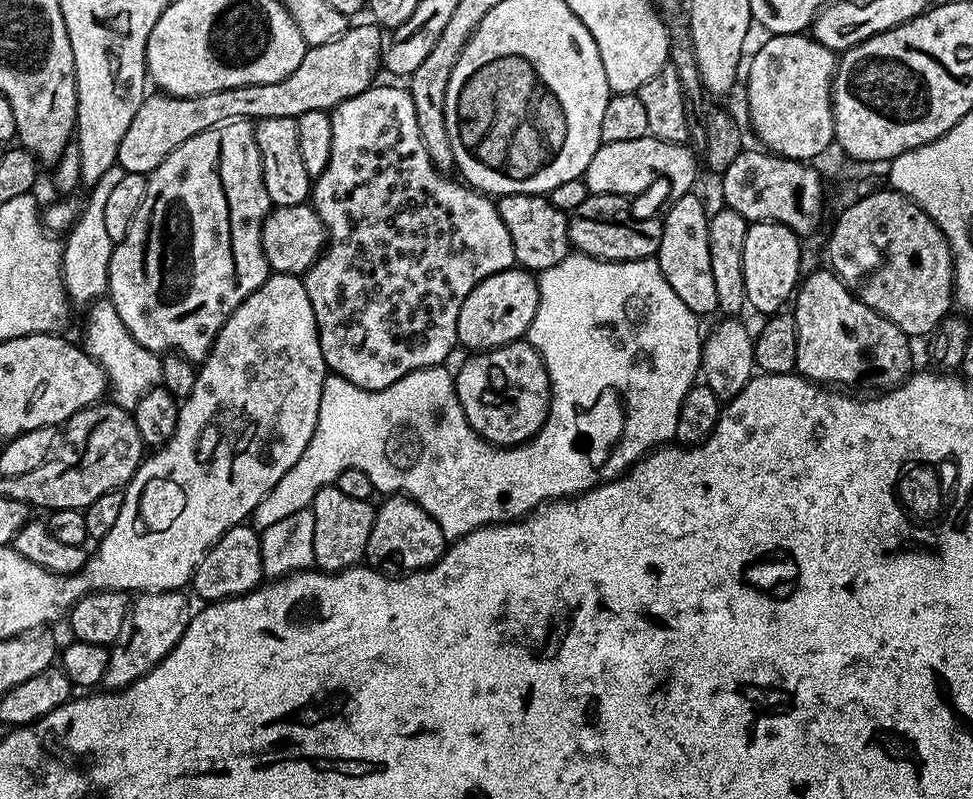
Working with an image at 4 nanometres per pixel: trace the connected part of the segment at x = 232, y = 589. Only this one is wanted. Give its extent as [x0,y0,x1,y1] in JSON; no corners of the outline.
[190,523,265,601]

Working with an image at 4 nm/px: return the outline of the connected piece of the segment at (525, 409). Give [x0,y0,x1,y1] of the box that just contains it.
[454,339,552,446]

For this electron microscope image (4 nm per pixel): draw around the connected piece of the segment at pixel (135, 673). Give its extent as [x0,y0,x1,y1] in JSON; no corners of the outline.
[102,590,194,690]

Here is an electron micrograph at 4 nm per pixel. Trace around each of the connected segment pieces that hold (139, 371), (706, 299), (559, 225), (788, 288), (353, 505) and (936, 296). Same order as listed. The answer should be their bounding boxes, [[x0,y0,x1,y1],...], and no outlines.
[[63,164,161,409],[655,191,718,318],[495,192,570,274],[742,220,802,314],[310,486,376,572],[828,190,954,338]]

